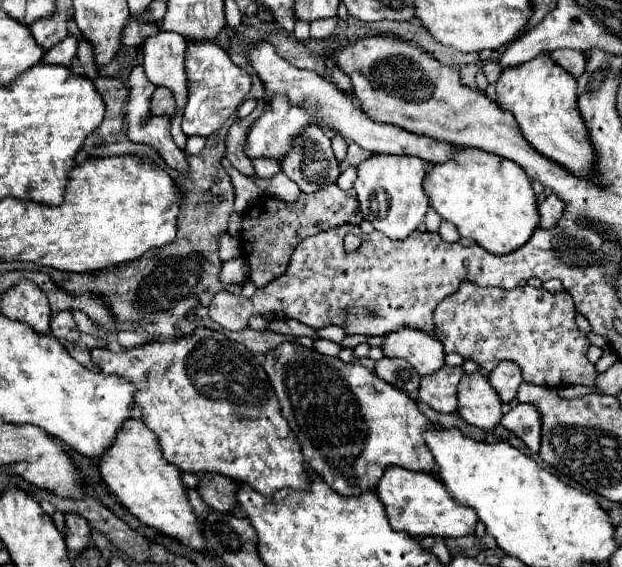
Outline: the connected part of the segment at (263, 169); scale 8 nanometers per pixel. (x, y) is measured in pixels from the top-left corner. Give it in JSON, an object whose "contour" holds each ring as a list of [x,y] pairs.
{"contour":[[[257,158],[255,160],[255,174],[261,178],[271,178],[277,172],[281,172],[281,162],[269,160],[269,158]]]}

